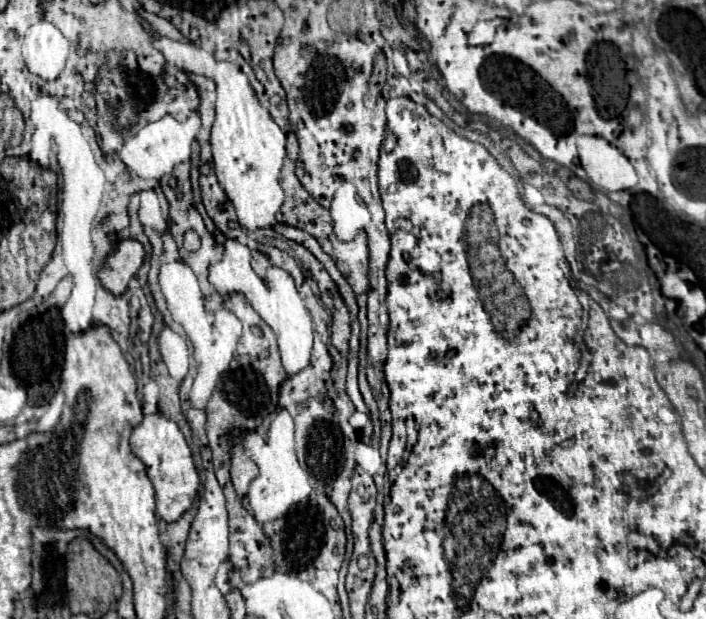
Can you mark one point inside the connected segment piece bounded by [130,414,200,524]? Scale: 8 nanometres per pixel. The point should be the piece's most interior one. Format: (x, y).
(157, 442)

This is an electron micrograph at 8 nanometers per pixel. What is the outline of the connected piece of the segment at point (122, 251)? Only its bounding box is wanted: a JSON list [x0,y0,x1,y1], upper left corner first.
[98,238,144,294]

